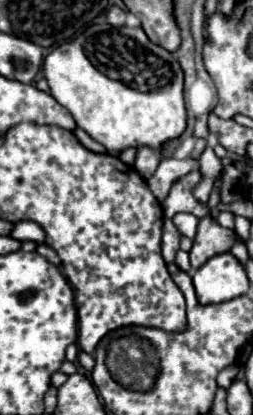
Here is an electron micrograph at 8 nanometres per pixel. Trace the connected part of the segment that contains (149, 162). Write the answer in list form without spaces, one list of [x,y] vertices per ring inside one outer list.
[[[138,147],[138,153],[136,153],[136,163],[134,163],[134,169],[144,177],[144,179],[150,179],[156,171],[160,163],[160,153],[150,149],[150,147]]]

